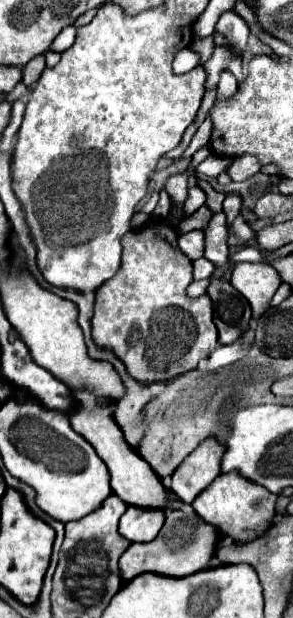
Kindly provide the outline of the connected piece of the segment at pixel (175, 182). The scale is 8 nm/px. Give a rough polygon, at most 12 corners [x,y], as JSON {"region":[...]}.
{"region":[[183,171],[167,179],[165,191],[173,207],[187,201],[187,177]]}

